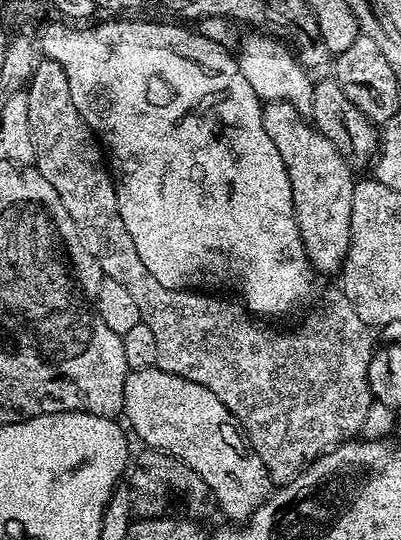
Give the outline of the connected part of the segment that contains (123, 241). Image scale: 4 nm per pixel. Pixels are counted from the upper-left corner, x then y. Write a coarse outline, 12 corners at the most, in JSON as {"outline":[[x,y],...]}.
{"outline":[[62,64],[36,170],[138,304],[156,366],[226,404],[273,483],[361,433],[373,331],[343,296],[271,330],[162,288]]}

